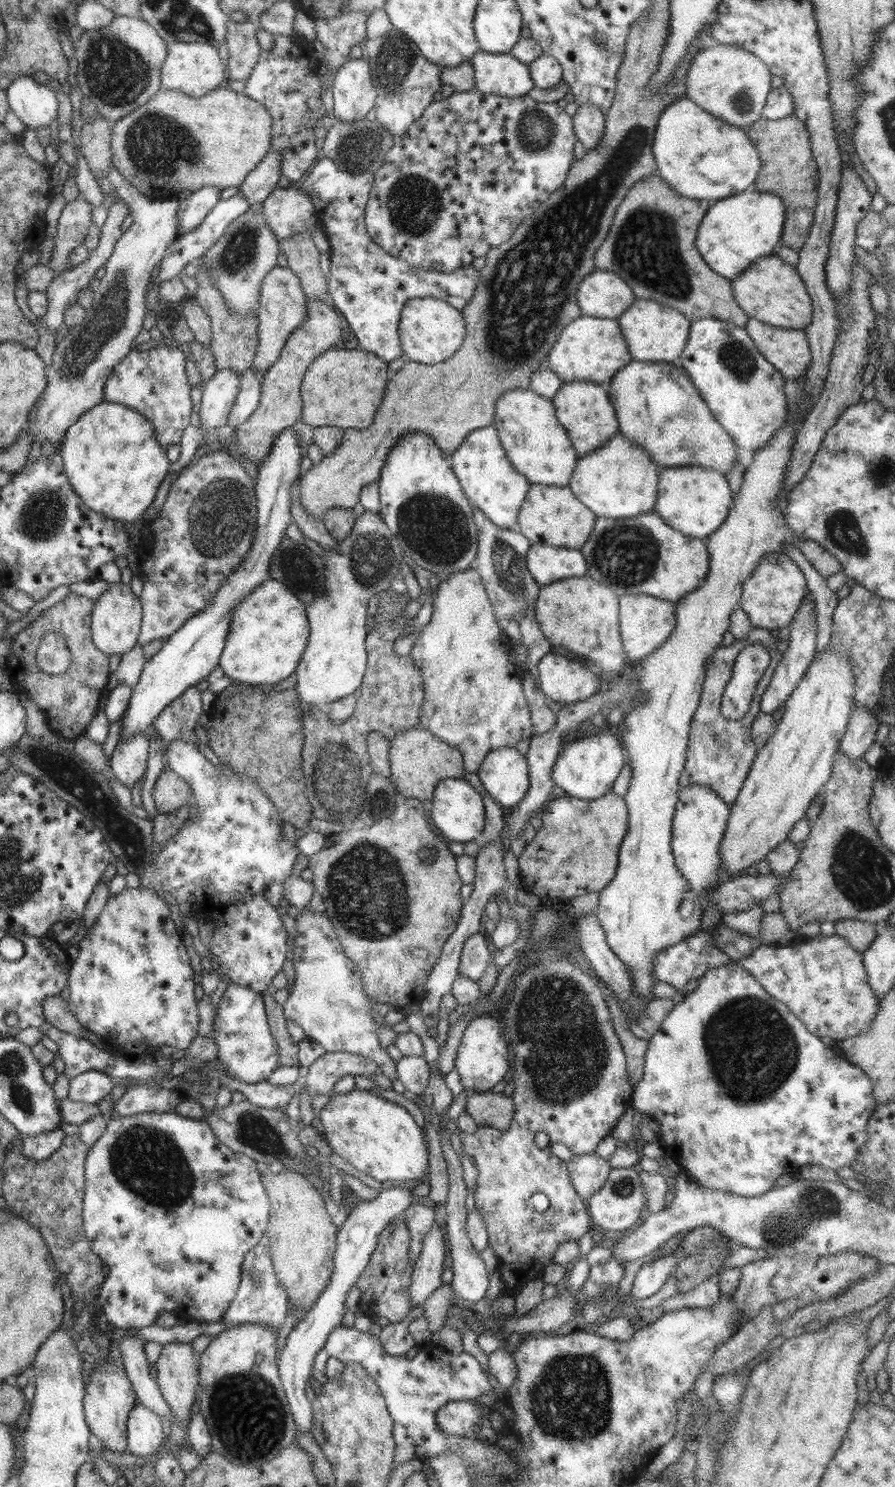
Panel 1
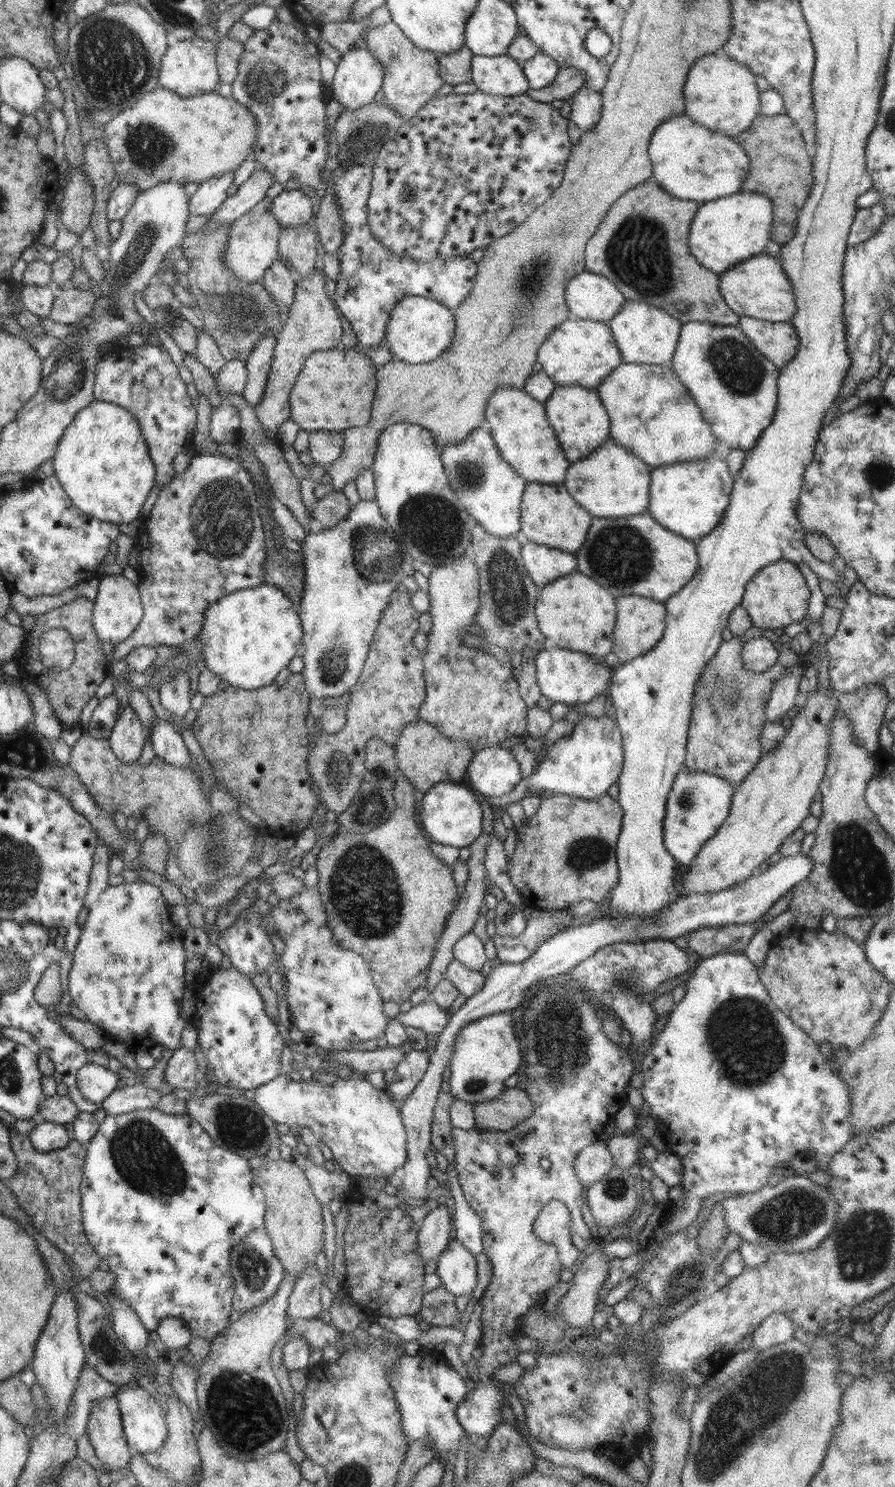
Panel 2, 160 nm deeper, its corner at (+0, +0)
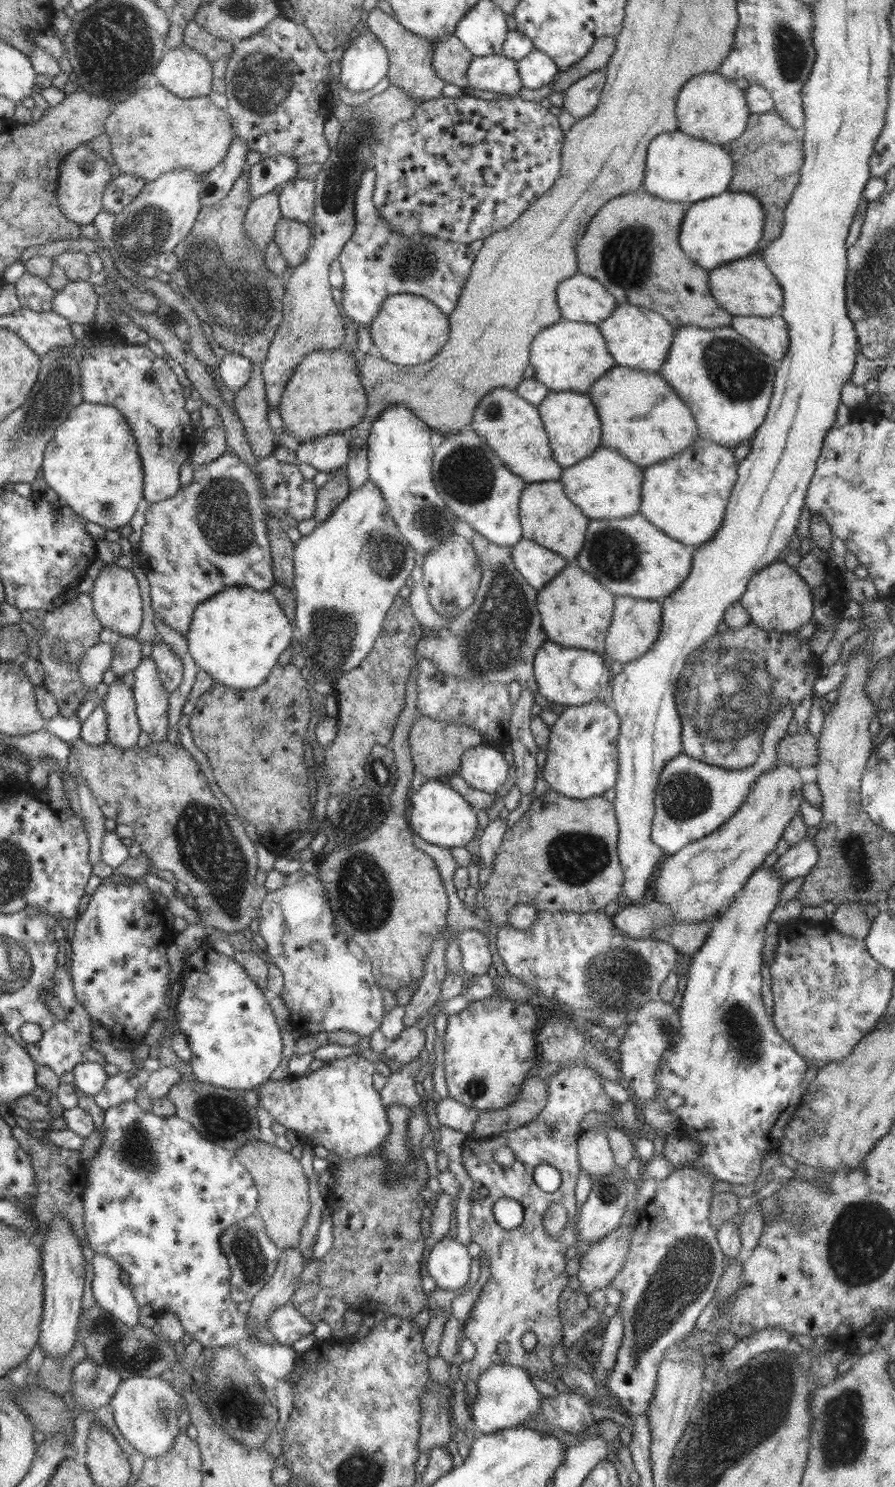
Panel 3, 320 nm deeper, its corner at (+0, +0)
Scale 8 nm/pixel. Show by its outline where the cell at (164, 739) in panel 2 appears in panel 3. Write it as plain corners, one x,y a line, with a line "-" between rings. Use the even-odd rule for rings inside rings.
142,657
134,669
133,695
141,730
152,742
166,741
168,697
152,657

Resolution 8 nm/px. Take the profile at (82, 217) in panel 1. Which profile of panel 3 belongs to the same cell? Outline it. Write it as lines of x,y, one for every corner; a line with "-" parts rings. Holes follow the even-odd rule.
82,144
64,157
58,169
59,179
56,193
60,210
66,218
76,224
92,223
95,216
103,209
103,192
116,173
114,167
106,163
106,160
102,159
92,147

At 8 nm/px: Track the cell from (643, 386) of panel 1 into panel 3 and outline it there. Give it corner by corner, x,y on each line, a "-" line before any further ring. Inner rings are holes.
614,365
605,372
586,392
601,424
601,444
606,448
617,450
624,458
640,466
650,466
688,448
699,436
692,411
678,398
677,392
662,378
658,371
634,370
629,366

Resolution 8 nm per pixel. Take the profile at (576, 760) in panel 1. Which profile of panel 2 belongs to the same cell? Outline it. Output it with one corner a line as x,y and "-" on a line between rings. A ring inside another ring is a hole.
607,714
600,718
580,718
569,736
558,738
540,755
539,765
533,774
522,779
508,796
488,797
486,801
501,812
507,804
520,802
528,794
550,790
582,799
596,799
606,795
610,786
618,781
623,768
623,745
617,722

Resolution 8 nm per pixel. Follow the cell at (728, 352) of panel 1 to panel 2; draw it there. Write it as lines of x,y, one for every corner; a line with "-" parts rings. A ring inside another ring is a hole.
683,323
670,365
720,444
748,451
772,422
778,408
779,368
750,343
738,326

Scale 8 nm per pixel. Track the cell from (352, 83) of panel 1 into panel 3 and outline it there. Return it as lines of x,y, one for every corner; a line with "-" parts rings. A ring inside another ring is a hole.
367,28
358,29
342,54
340,82
352,92
374,88
389,70
385,46

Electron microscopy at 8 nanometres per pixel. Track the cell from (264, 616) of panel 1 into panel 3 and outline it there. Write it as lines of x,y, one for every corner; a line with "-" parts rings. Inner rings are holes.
238,585
200,602
193,610
185,638
188,652
199,669
224,686
251,689
267,679
280,654
296,642
297,633
272,591
260,592

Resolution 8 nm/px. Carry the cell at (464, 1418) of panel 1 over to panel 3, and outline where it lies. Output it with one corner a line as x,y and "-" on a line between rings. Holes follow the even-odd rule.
496,1364
488,1368
476,1383
479,1393
476,1401
474,1403
472,1402
472,1418
474,1419
474,1423
471,1425
471,1428
477,1434
492,1434
499,1430
520,1427
524,1422
535,1420
535,1414
539,1412
541,1398
544,1396
530,1382
528,1373
524,1368
508,1364

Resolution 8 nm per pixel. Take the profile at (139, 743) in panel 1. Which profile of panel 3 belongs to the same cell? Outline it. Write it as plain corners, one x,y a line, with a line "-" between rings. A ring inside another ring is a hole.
118,677
109,685
103,699
107,716
107,742
122,750
134,748
141,726
136,712
133,689

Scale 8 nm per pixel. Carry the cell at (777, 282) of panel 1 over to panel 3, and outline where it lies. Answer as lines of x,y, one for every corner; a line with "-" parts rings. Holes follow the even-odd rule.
744,257
730,261
724,266
709,271
708,287
712,297
723,310
733,316
769,317
782,314
784,294
778,280
770,272
766,263
757,257

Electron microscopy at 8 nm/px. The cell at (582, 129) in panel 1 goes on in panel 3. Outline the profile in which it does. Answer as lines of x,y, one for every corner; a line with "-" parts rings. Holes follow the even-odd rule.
604,70
592,72
575,80
563,92
563,108
576,120
587,117
596,108
605,80

